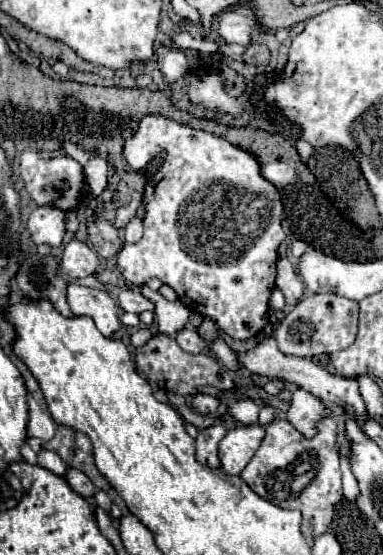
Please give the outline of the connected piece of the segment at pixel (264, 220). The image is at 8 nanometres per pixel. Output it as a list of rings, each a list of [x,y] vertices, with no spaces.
[[[145,116],[135,134],[125,140],[123,152],[127,152],[127,158],[139,158],[139,154],[155,158],[155,154],[165,152],[159,172],[143,192],[147,210],[143,220],[145,234],[137,244],[125,244],[119,254],[123,278],[131,284],[159,278],[177,292],[191,312],[215,320],[227,336],[235,340],[257,336],[269,322],[267,308],[275,286],[277,248],[285,240],[285,232],[281,226],[281,194],[261,176],[255,156],[209,132],[193,130],[161,116]]]

